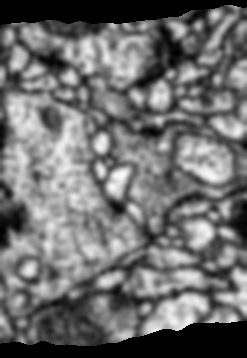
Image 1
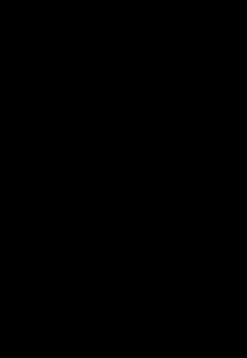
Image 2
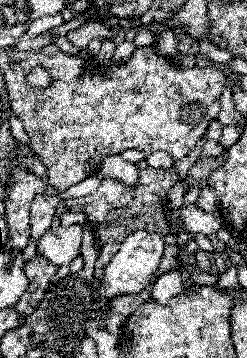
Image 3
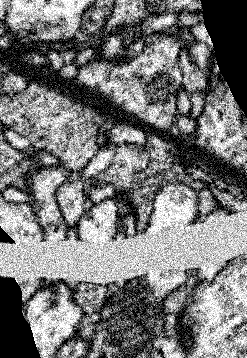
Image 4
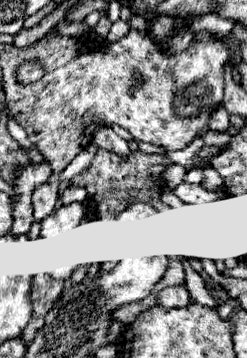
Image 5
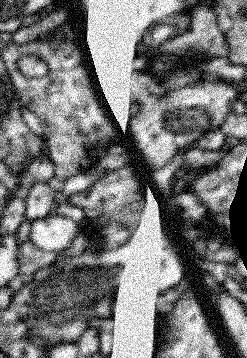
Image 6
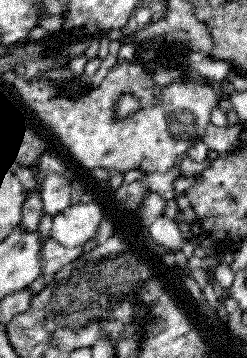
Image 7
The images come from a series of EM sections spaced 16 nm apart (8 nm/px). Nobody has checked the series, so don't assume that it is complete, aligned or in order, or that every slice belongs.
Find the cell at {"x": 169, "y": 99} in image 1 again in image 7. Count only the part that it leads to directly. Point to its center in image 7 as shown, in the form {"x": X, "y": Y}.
{"x": 167, "y": 234}

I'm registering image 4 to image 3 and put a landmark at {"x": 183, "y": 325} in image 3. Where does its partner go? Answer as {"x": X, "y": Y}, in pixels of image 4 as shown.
{"x": 236, "y": 294}

